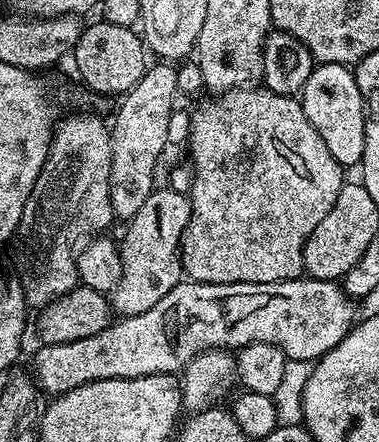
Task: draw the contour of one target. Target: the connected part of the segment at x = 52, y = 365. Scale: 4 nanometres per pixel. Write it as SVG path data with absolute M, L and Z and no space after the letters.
M300 277L298 279L286 279L276 283L196 283L194 281L184 281L178 283L172 291L165 293L153 309L147 310L146 313L137 313L126 317L116 318L101 333L93 333L93 337L81 337L81 341L72 343L48 343L40 346L40 351L36 353L35 360L32 361L30 370L33 372L33 378L39 385L40 391L48 396L54 397L64 395L73 389L77 389L86 383L93 381L105 381L106 379L132 379L133 377L145 377L146 375L170 375L172 373L182 372L187 363L202 355L205 351L216 349L238 349L249 345L250 343L264 343L265 345L277 345L287 354L288 359L305 359L308 361L317 361L329 349L333 349L344 339L347 332L351 330L357 319L357 307L350 295L343 290L338 282L330 279L312 279L310 277Z

